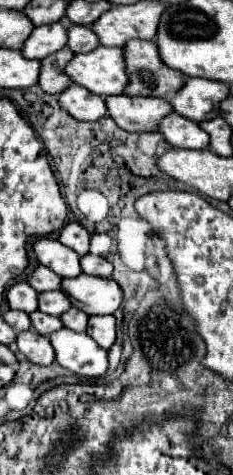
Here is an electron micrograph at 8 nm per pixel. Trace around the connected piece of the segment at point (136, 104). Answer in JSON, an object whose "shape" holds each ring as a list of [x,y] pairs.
{"shape":[[[107,96],[109,116],[127,132],[143,134],[157,132],[157,122],[173,112],[173,106],[165,98],[157,96]]]}

